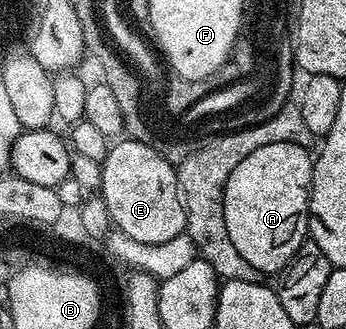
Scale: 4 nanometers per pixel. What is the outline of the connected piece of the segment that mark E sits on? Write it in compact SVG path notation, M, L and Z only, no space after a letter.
M130 137L120 138L116 143L119 144L116 147L114 144L101 160L101 198L108 220L121 233L141 242L167 242L184 234L186 213L179 198L176 168L170 158Z

